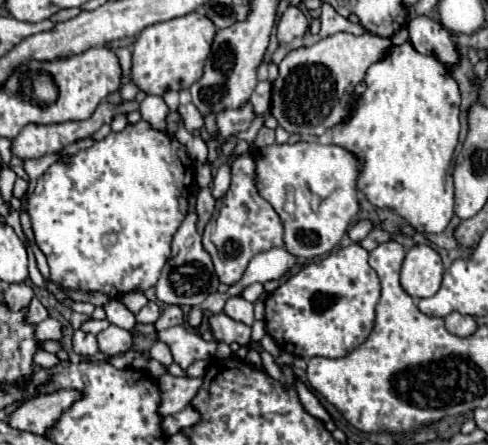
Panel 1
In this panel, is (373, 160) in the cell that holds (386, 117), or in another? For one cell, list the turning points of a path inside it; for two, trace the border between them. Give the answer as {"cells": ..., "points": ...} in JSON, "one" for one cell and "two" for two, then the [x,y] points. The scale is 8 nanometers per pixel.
{"cells":"one","points":[[377,139]]}

